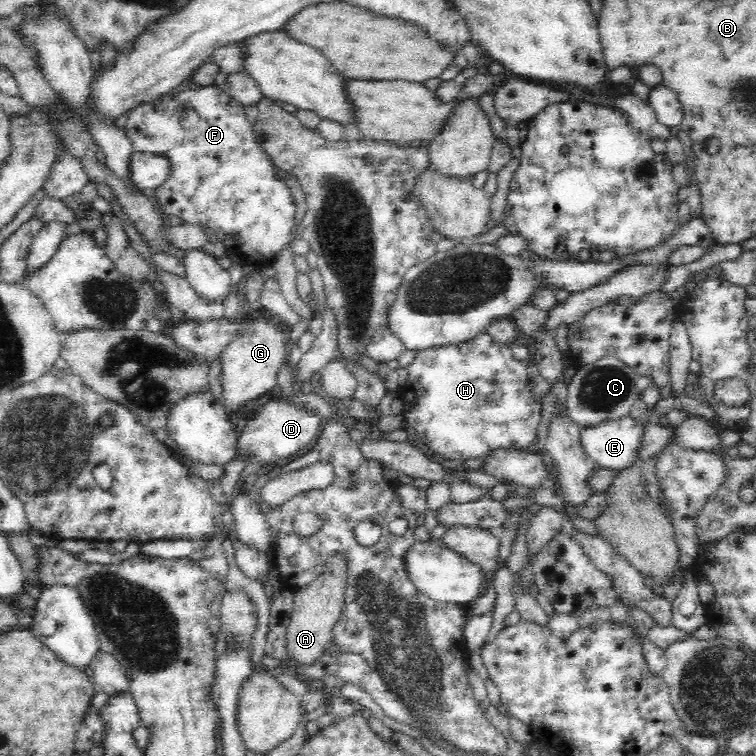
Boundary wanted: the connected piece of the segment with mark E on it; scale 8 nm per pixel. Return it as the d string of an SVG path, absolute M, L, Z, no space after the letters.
M628 415L620 421L612 420L612 422L602 422L596 428L584 428L580 430L578 436L585 455L598 467L621 471L630 468L640 459L638 452L640 452L644 430L644 422L630 418Z

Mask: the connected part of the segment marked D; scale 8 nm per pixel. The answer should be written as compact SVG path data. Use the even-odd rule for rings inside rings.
M286 398L283 400L272 400L262 406L257 412L256 418L246 423L240 435L238 457L243 453L254 453L254 462L262 464L273 464L278 460L287 460L299 453L300 450L308 450L310 446L320 437L323 420L314 412L308 412Z

